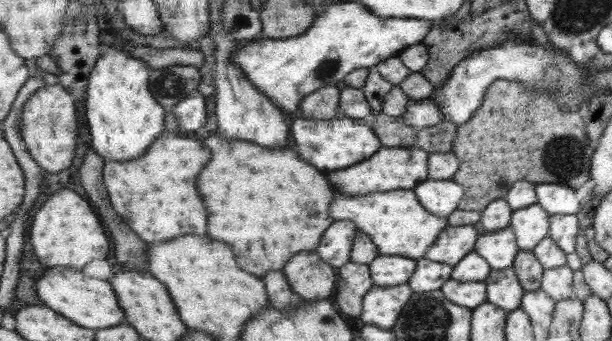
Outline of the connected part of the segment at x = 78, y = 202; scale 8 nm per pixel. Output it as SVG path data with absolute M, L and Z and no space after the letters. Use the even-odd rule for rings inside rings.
M74 189L58 191L38 211L36 221L34 221L34 231L32 231L32 243L42 263L52 265L52 267L72 266L77 270L84 269L94 259L108 259L110 249L112 249L110 247L112 241L106 233L106 227L102 225L100 215L92 207L92 203L86 201Z

